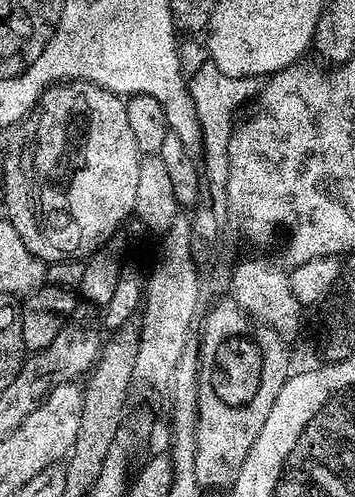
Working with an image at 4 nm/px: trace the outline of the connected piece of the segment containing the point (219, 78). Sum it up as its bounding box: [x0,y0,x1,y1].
[188,60,262,188]

